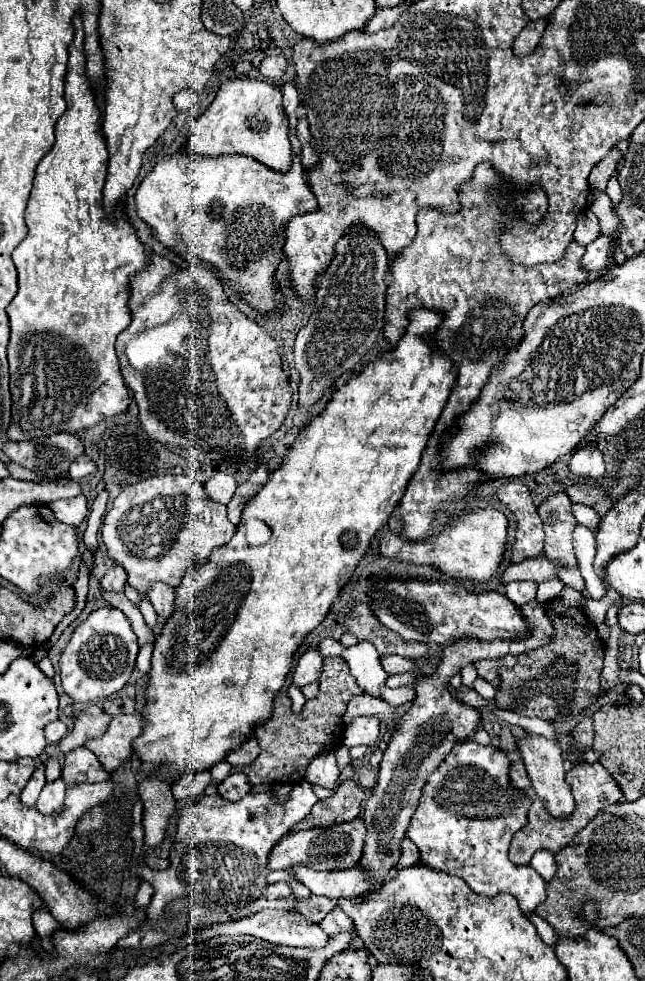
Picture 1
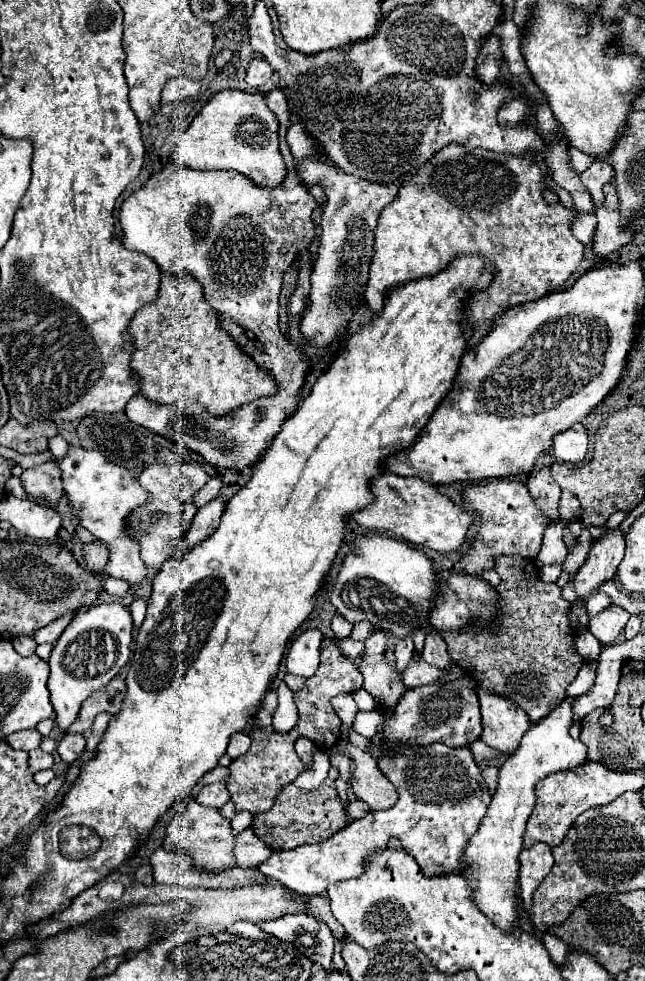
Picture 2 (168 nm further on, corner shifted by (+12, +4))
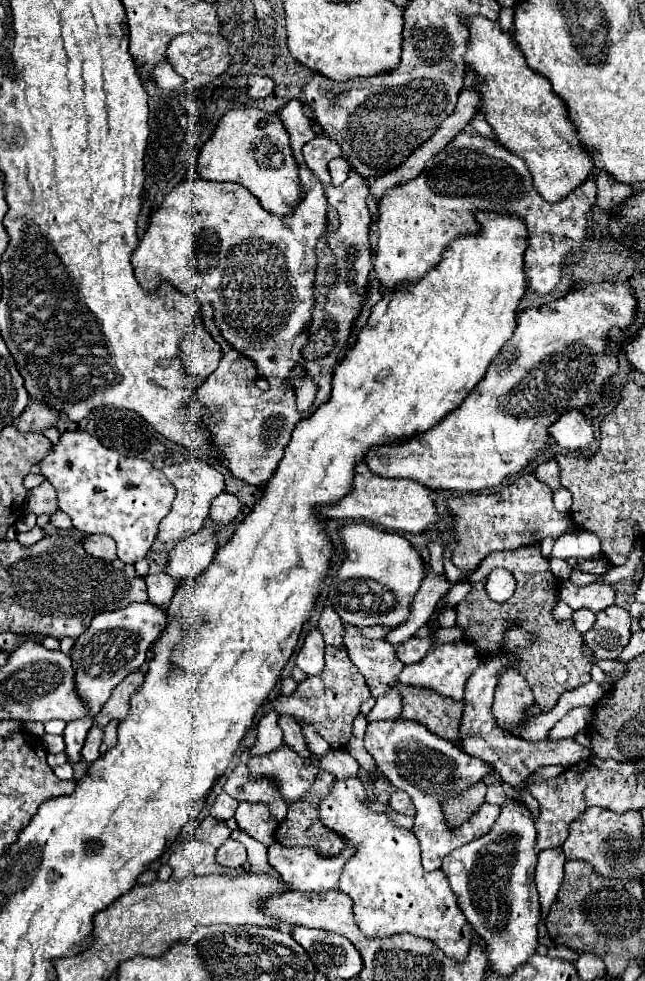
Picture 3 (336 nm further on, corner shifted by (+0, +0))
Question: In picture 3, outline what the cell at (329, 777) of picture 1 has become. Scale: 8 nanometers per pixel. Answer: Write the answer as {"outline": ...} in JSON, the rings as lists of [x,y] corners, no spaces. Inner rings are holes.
{"outline":[[[279,715],[279,727],[283,729],[283,735],[285,735],[285,743],[295,751],[299,753],[301,757],[311,757],[313,753],[305,747],[305,741],[303,741],[303,735],[301,735],[301,727],[297,723],[297,719],[293,715]]]}

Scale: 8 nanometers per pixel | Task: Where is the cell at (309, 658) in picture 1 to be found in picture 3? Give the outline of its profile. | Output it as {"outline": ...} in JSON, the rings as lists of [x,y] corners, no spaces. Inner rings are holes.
{"outline":[[[311,629],[295,657],[295,663],[307,675],[317,675],[323,671],[323,665],[325,665],[323,653],[325,653],[325,641],[321,639],[321,631]]]}

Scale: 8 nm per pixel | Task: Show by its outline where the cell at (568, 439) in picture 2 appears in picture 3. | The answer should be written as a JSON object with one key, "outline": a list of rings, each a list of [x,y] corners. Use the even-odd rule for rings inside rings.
{"outline":[[[571,409],[549,427],[549,435],[565,449],[583,449],[593,441],[593,427],[579,409]]]}

